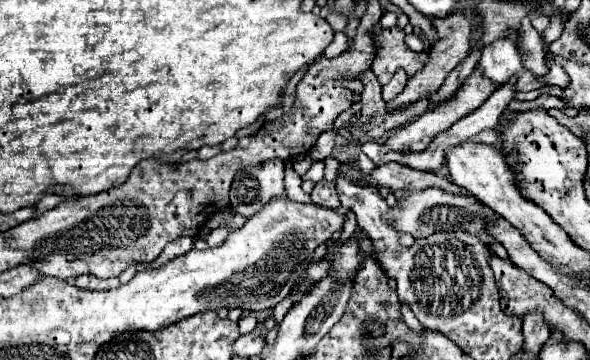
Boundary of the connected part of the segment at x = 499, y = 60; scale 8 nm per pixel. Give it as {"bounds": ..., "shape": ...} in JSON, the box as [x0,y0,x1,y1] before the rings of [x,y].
{"bounds":[477,36,567,92],"shape":[[[507,36],[497,38],[489,46],[485,46],[481,50],[481,58],[479,58],[477,66],[481,68],[483,76],[493,80],[495,84],[505,84],[507,80],[517,78],[515,88],[523,90],[523,92],[541,88],[543,84],[557,84],[557,86],[567,84],[565,70],[557,68],[557,66],[553,66],[549,74],[537,78],[529,68],[525,68],[519,48]]]}

